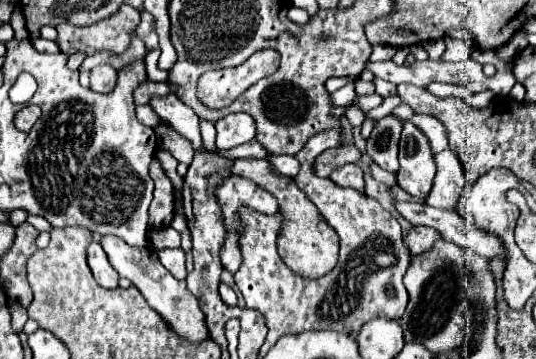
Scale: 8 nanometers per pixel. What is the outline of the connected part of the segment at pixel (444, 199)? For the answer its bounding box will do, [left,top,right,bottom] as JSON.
[425,149,465,209]

